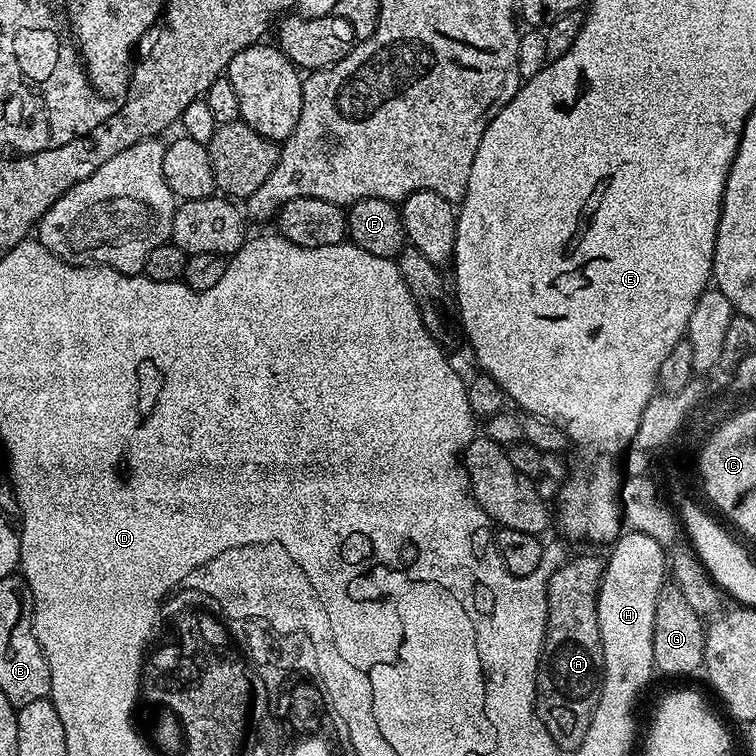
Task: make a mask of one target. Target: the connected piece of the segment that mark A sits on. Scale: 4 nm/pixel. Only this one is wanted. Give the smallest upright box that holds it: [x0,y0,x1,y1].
[536,556,605,750]

